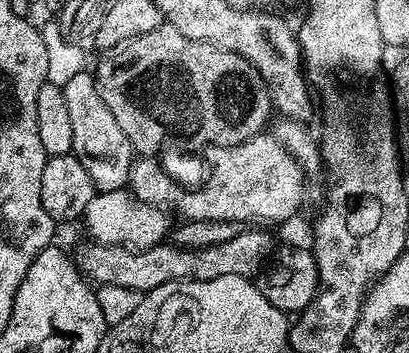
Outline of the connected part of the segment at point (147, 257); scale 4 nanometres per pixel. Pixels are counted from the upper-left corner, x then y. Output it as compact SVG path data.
M244 228L224 244L202 246L199 250L173 244L155 244L146 250L89 244L90 246L84 247L79 254L76 254L76 262L91 283L103 286L120 284L124 288L143 292L169 282L216 280L216 276L250 278L263 269L267 261L265 258L269 256L270 249L274 246L273 240L262 230L265 229Z

